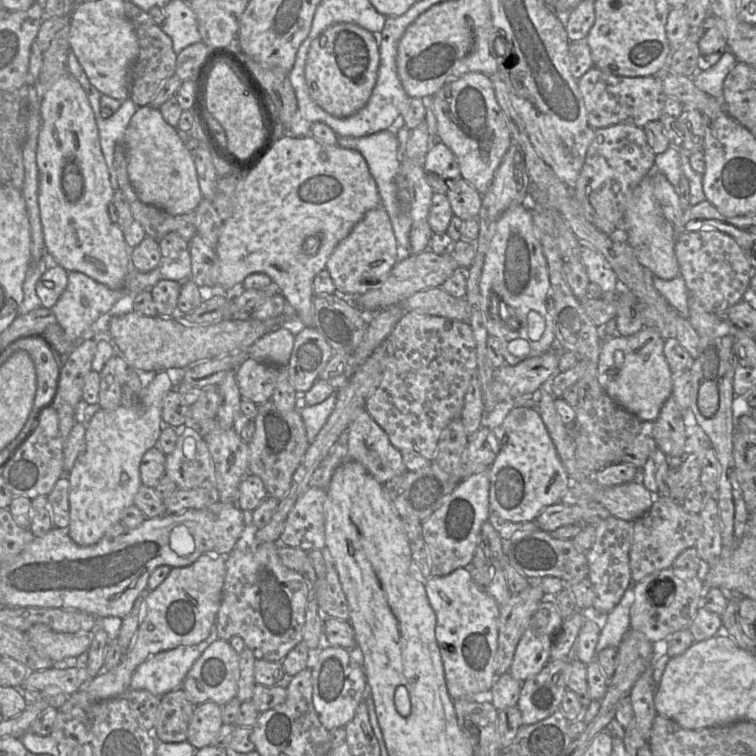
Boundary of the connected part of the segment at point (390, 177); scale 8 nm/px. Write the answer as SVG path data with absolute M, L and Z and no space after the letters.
M395 127L393 129L387 129L368 136L357 138L338 136L337 144L342 148L356 150L364 157L368 165L369 172L376 182L381 198L381 206L389 215L394 235L401 251L401 257L405 257L411 254L409 236L412 220L406 210L406 207L401 203L398 196L396 176L400 168L400 155L399 144L394 129Z

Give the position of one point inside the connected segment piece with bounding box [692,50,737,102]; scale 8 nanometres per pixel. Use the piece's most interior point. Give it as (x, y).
(710, 81)

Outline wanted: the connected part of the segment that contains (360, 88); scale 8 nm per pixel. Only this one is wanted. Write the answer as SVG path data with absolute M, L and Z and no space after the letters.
M347 22L325 28L312 40L305 64L305 79L312 100L334 117L353 115L369 100L379 63L378 35Z

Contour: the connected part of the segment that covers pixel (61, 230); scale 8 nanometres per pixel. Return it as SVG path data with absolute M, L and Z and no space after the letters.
M65 74L48 88L41 89L41 125L36 162L39 179L38 205L48 253L67 272L81 272L110 289L122 289L132 270L131 248L125 241L123 228L115 221L115 208L112 204L115 191L101 150L93 110L84 89L72 74Z

